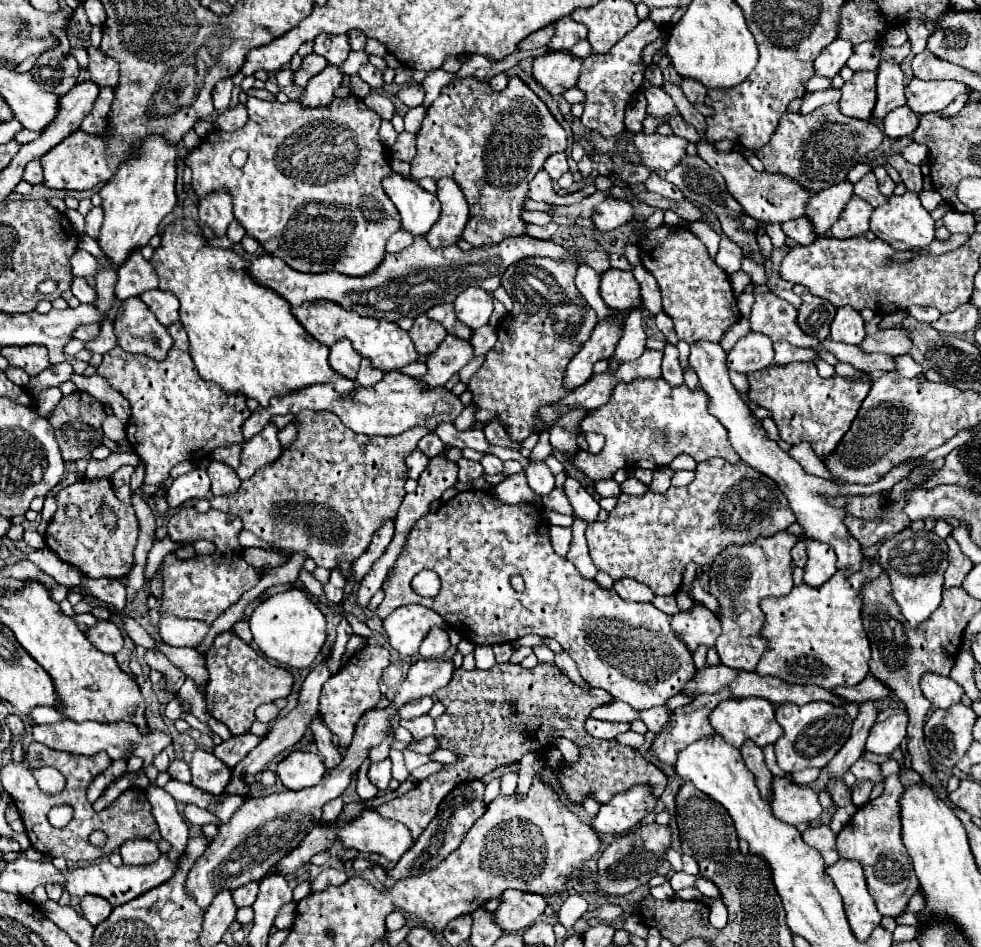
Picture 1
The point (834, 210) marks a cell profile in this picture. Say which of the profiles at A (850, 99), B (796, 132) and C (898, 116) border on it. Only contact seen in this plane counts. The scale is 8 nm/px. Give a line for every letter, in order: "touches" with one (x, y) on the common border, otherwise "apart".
A: apart
B: touches (829, 186)
C: apart

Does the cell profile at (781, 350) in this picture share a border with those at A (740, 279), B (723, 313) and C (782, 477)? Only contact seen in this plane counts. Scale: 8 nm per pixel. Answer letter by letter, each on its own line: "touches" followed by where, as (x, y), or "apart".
A: apart
B: apart
C: apart

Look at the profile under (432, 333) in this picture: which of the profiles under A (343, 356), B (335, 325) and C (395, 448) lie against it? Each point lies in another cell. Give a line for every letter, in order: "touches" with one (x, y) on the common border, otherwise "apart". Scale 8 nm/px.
A: apart
B: touches (414, 345)
C: apart

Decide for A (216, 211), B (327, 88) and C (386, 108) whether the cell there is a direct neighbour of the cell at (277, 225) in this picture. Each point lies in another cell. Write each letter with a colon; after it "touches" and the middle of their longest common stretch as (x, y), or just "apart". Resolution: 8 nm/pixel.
A: touches (230, 197)
B: touches (317, 105)
C: touches (371, 109)

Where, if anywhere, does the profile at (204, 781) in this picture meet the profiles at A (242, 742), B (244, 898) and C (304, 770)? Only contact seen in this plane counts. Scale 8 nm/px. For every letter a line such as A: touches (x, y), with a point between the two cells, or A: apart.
A: touches (221, 760)
B: apart
C: apart

